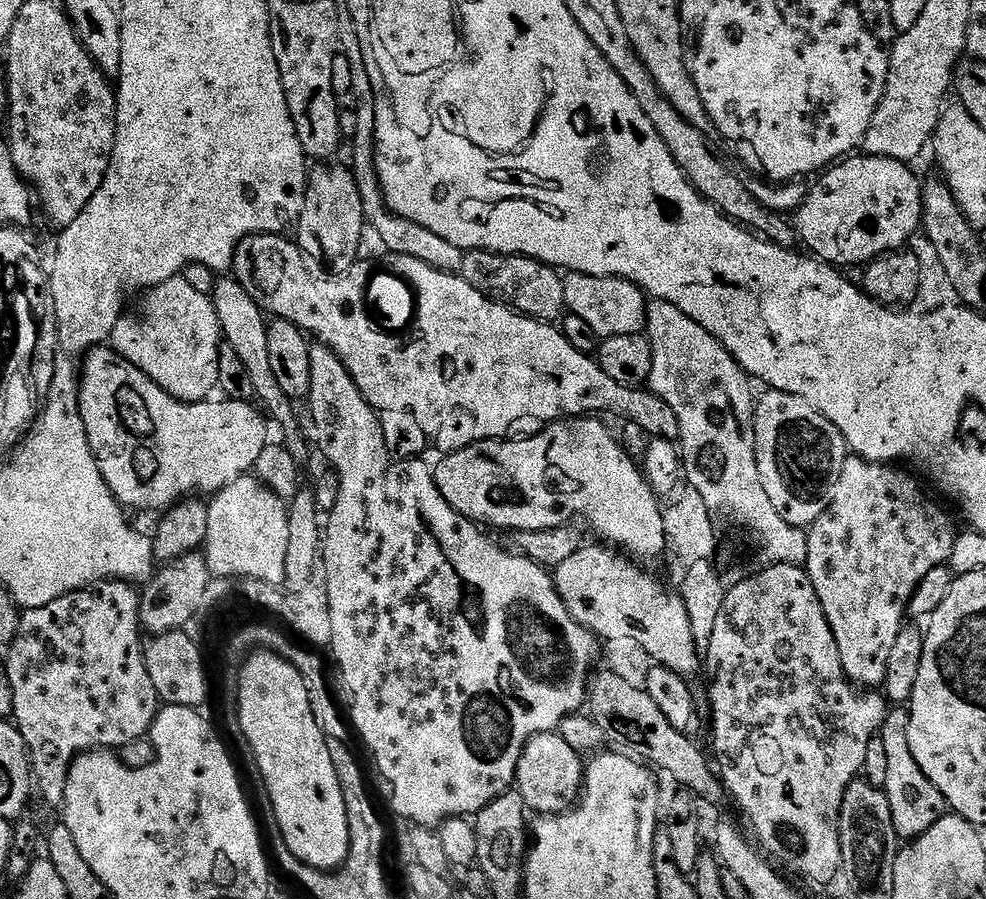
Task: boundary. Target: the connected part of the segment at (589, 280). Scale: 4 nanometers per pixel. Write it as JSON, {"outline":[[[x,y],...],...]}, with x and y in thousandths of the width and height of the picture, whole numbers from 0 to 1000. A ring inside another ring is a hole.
{"outline":[[[576,303],[572,307],[571,329],[575,346],[588,352],[610,376],[627,372],[647,374],[656,366],[658,330],[637,311]]]}

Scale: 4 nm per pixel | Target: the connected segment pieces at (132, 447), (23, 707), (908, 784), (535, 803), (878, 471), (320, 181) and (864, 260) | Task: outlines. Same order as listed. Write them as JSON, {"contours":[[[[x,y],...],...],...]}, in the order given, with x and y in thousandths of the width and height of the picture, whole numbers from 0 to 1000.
{"contours":[[[[113,385],[95,387],[86,395],[81,419],[83,467],[87,469],[91,496],[101,515],[103,529],[127,566],[151,565],[162,572],[196,549],[223,547],[242,529],[251,529],[259,522],[263,506],[274,493],[273,468],[264,454],[265,459],[259,454],[259,448],[224,444],[212,443],[199,449],[177,445]]],[[[106,645],[104,650],[99,650],[95,654],[84,654],[81,659],[67,661],[63,665],[51,670],[46,676],[27,677],[19,686],[16,710],[7,722],[7,725],[9,725],[6,726],[8,753],[10,754],[10,763],[14,768],[14,804],[22,816],[24,829],[28,831],[39,885],[42,885],[49,894],[64,895],[71,852],[77,846],[81,838],[98,834],[121,834],[127,832],[132,825],[147,822],[154,812],[154,804],[157,803],[158,794],[164,786],[164,780],[159,774],[156,768],[156,759],[152,759],[152,750],[148,745],[148,732],[146,731],[148,712],[144,706],[142,692],[142,665],[143,660],[129,645]]],[[[909,785],[902,791],[897,808],[890,815],[890,822],[899,825],[899,849],[903,857],[899,860],[897,882],[903,892],[903,905],[907,910],[907,923],[914,935],[924,937],[939,928],[947,914],[951,914],[959,905],[959,895],[951,874],[935,861],[931,848],[927,848],[927,839],[923,839],[921,824],[921,788]]],[[[567,813],[547,814],[532,830],[523,858],[522,880],[529,883],[532,900],[537,904],[548,903],[549,909],[567,908],[583,895],[592,875],[593,846],[589,838],[578,832]]],[[[861,506],[860,513],[854,518],[854,527],[850,532],[850,541],[846,545],[846,554],[842,558],[842,563],[838,563],[838,567],[817,592],[819,598],[817,635],[822,647],[826,647],[826,656],[830,661],[830,670],[834,670],[834,679],[842,692],[842,701],[846,701],[846,714],[850,714],[850,727],[854,727],[856,751],[864,758],[865,762],[875,763],[880,768],[891,766],[897,760],[899,740],[903,737],[903,726],[907,724],[907,714],[911,714],[911,705],[919,696],[917,684],[919,686],[922,684],[925,663],[929,660],[930,652],[935,647],[935,643],[939,643],[939,638],[943,638],[943,634],[960,628],[967,622],[972,600],[970,583],[961,575],[960,567],[952,565],[941,553],[942,544],[924,524],[916,525],[913,521],[916,519],[905,516],[887,516],[881,512],[875,512],[870,506]]],[[[320,185],[315,188],[312,215],[302,246],[302,270],[306,278],[310,278],[310,283],[314,283],[314,287],[325,290],[330,299],[351,305],[366,288],[365,275],[369,271],[371,244],[363,204],[356,186],[333,186],[337,185]]],[[[864,171],[843,184],[831,197],[832,201],[820,208],[819,219],[805,237],[805,258],[815,266],[820,281],[828,288],[845,296],[862,294],[879,295],[891,285],[918,275],[917,271],[928,258],[934,257],[937,247],[937,210],[935,200],[924,191],[916,178],[898,174]]]]}

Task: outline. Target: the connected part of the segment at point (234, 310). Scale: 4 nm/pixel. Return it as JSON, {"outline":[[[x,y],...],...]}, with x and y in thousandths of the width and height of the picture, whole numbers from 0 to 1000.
{"outline":[[[223,309],[220,311],[223,313],[220,314],[219,321],[214,321],[213,328],[217,345],[221,345],[226,377],[229,379],[230,386],[235,387],[237,394],[241,394],[245,407],[249,407],[249,416],[254,416],[254,426],[259,432],[260,443],[264,447],[266,445],[270,448],[271,459],[277,463],[275,463],[275,466],[289,469],[290,487],[288,487],[288,492],[294,504],[301,513],[309,513],[312,496],[301,472],[294,467],[298,463],[297,444],[290,439],[286,429],[283,429],[282,419],[278,417],[278,410],[274,403],[273,357],[270,355],[270,348],[262,340],[262,336],[258,336],[258,331],[254,331],[254,327],[249,327],[249,323],[238,309]]]}

